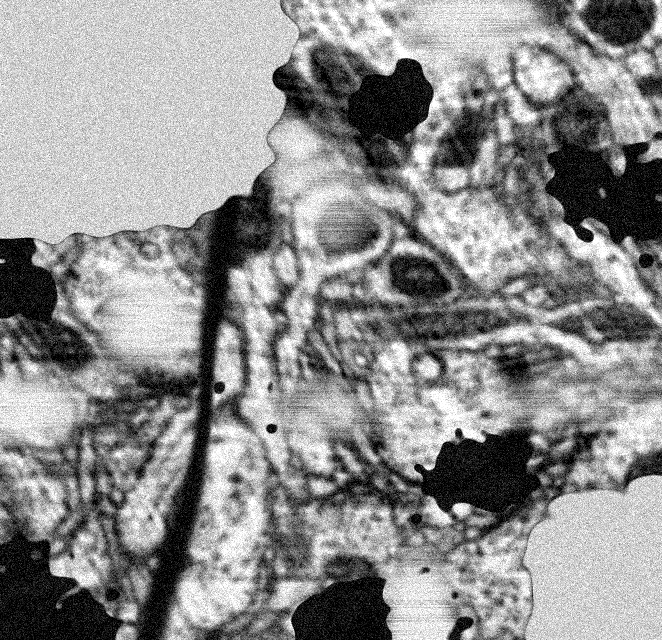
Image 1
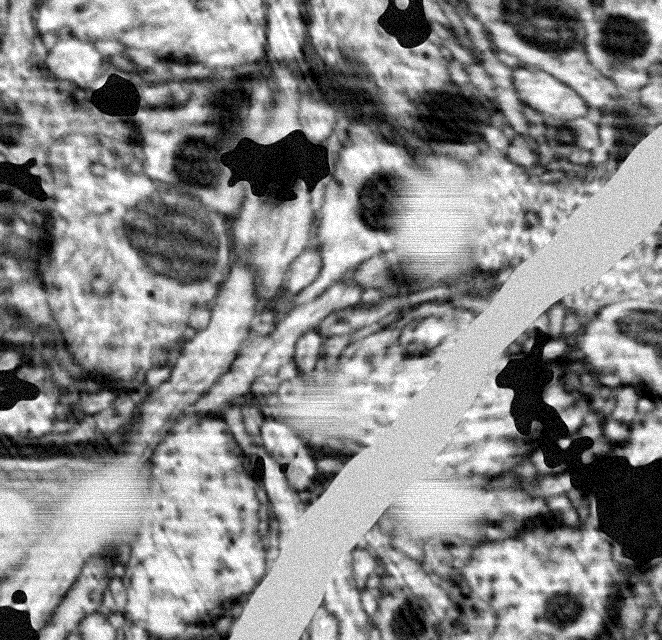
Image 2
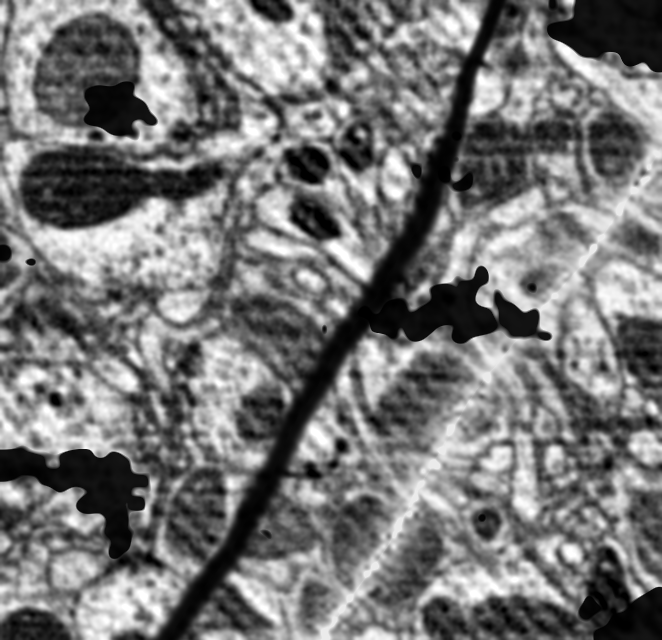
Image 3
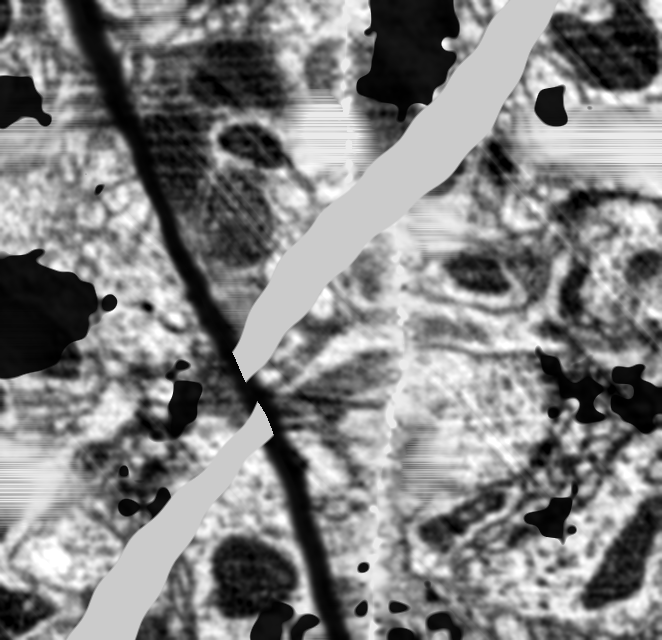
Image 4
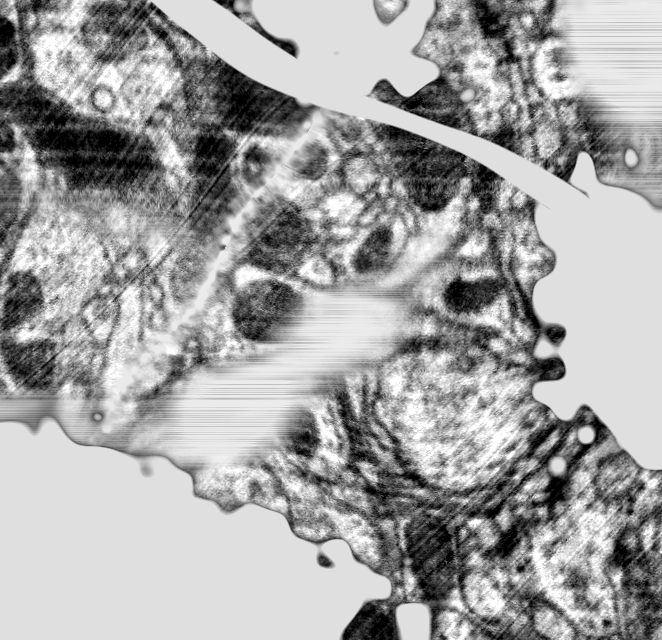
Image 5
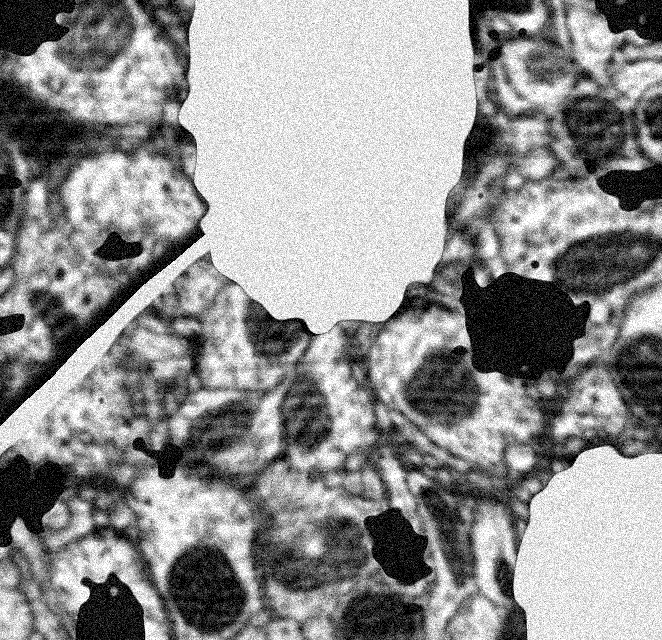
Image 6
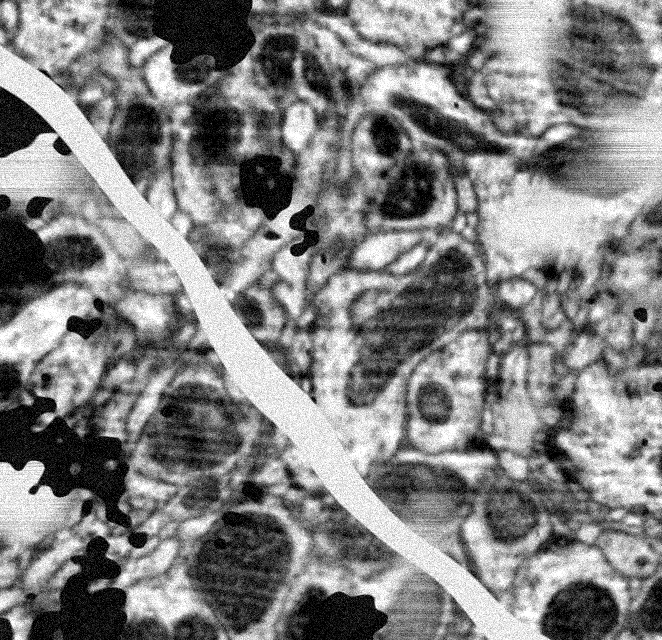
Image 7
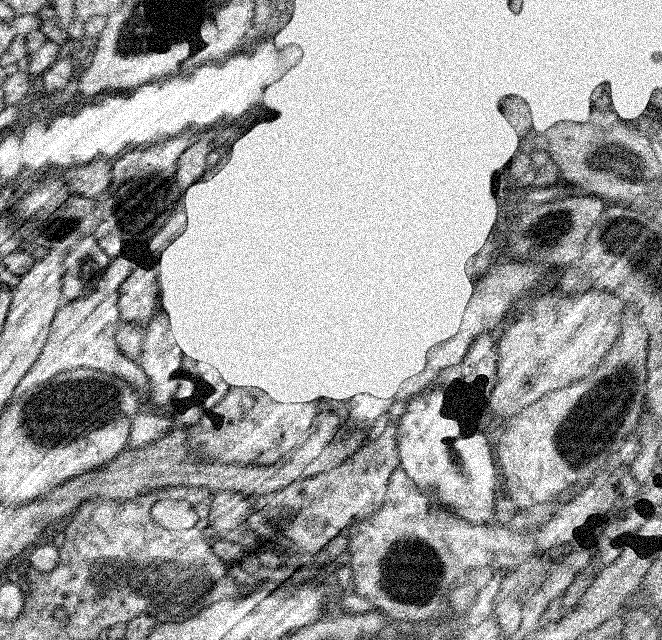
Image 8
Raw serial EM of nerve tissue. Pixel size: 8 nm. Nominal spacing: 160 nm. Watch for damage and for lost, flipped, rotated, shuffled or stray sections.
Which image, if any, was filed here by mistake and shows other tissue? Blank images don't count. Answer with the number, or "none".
8

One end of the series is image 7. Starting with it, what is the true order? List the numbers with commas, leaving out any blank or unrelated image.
7, 3, 6, 5, 4, 1, 2

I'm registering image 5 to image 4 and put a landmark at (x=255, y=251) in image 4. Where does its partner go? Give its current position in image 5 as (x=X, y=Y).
(x=293, y=256)

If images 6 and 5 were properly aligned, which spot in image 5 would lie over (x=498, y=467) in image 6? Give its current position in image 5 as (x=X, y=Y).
(x=500, y=483)

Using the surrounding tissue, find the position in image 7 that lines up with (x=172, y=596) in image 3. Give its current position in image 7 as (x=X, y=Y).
(x=540, y=561)

